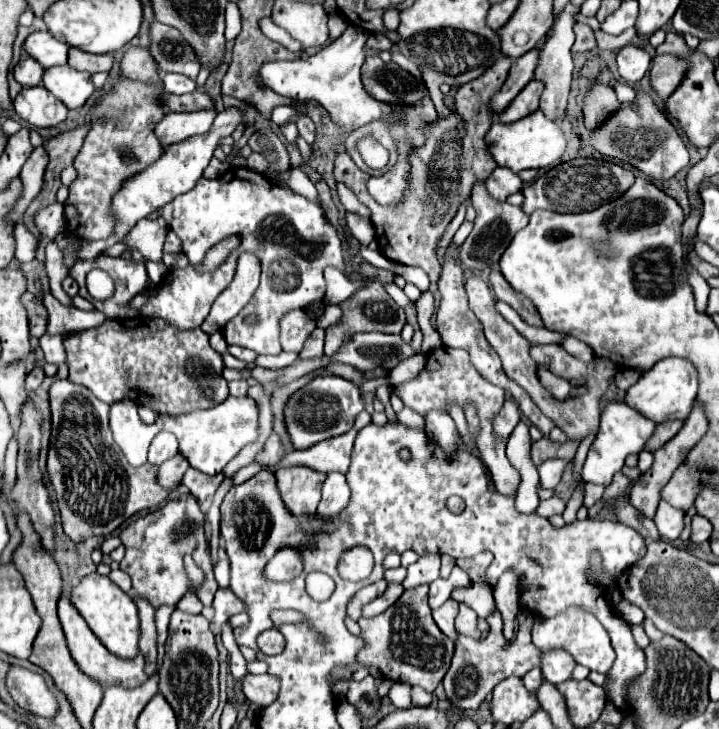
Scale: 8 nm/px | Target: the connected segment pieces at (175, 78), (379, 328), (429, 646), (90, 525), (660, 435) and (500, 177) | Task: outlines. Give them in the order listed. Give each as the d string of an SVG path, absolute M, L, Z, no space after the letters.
M165 74L163 84L165 84L165 92L173 92L173 94L185 94L195 90L195 82L183 74Z
M363 264L363 266L361 266L361 272L363 272L365 278L371 278L371 280L375 280L375 282L373 282L371 286L367 286L367 288L355 292L349 300L345 300L345 302L341 304L341 308L343 308L343 320L341 320L339 324L327 328L327 336L325 336L325 354L327 354L327 356L335 354L335 352L339 350L339 346L343 344L343 340L347 340L347 336L351 336L351 334L355 334L355 332L399 334L399 332L403 330L403 326L405 326L405 312L403 312L403 308L399 308L399 306L393 302L393 298L391 298L391 296L385 292L385 288L383 288L385 282L391 282L391 280L393 280L391 272L373 268L373 266L369 266L369 264Z
M427 584L405 590L401 598L383 614L373 618L359 618L365 648L357 654L357 660L361 664L379 668L383 676L391 678L393 682L405 682L411 686L421 686L427 692L435 692L437 684L443 680L451 666L455 644L439 632L427 604L427 592Z
M55 380L51 384L51 388L49 388L49 400L51 400L53 430L51 430L51 440L49 440L47 472L49 472L51 484L55 488L63 530L73 542L81 544L91 536L109 536L127 518L131 518L139 510L155 508L163 500L169 498L171 490L163 488L157 482L159 466L149 464L149 462L139 466L139 468L129 466L125 456L119 452L119 446L111 438L111 432L109 432L109 406L99 402L97 396L89 388L83 388L79 384L69 382L69 380Z
M667 420L667 422L663 422L663 424L657 424L657 428L655 428L655 434L651 436L651 440L647 442L647 450L649 452L655 452L655 450L659 450L663 444L667 444L683 426L685 420Z
M497 166L495 172L491 172L491 176L485 180L485 186L495 200L505 200L509 194L519 192L523 188L523 182L513 170Z

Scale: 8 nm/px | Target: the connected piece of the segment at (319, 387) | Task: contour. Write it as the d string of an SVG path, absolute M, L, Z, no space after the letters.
M319 376L311 380L305 388L295 392L285 408L287 418L287 430L293 440L293 446L297 450L305 450L321 440L341 436L351 430L355 424L355 418L359 412L365 410L363 396L359 392L359 386L353 382L341 378L341 376Z

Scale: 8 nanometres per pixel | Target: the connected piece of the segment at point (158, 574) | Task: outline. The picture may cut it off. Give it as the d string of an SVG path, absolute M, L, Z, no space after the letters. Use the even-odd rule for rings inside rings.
M189 494L181 500L171 500L147 516L131 522L121 532L121 542L125 546L125 558L121 560L121 570L127 572L133 580L133 590L147 598L155 608L161 604L177 606L177 602L183 598L185 592L195 590L195 594L201 598L203 606L211 606L213 596L217 592L217 582L213 578L213 566L211 558L207 554L207 540L205 540L205 516L199 510L197 500ZM191 554L195 564L203 570L205 580L199 588L187 578L183 556Z

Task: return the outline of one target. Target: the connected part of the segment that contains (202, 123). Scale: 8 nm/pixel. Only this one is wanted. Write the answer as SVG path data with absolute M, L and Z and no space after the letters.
M215 108L195 112L169 112L155 126L155 134L161 144L175 144L185 138L209 132L215 116L217 116Z

